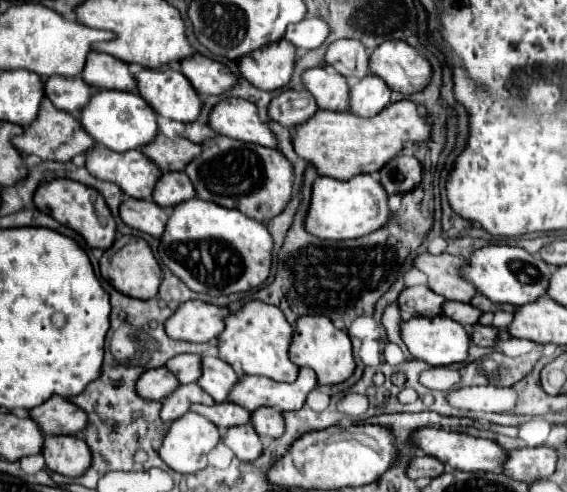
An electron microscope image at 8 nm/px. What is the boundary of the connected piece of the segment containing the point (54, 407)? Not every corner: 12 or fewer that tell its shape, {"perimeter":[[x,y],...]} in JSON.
{"perimeter":[[63,397],[31,409],[45,435],[79,435],[85,411]]}

